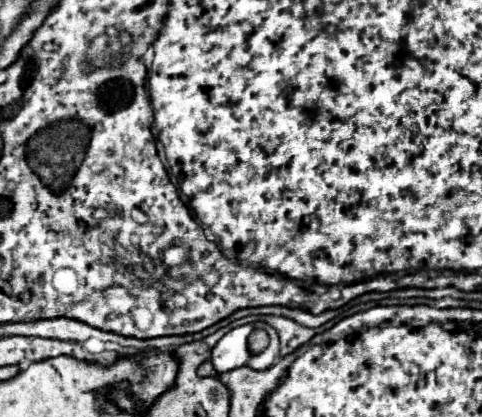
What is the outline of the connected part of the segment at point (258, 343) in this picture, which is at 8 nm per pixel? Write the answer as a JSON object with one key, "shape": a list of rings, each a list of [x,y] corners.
{"shape":[[[254,329],[252,335],[248,337],[248,349],[250,353],[260,353],[268,347],[268,335],[262,329]]]}

